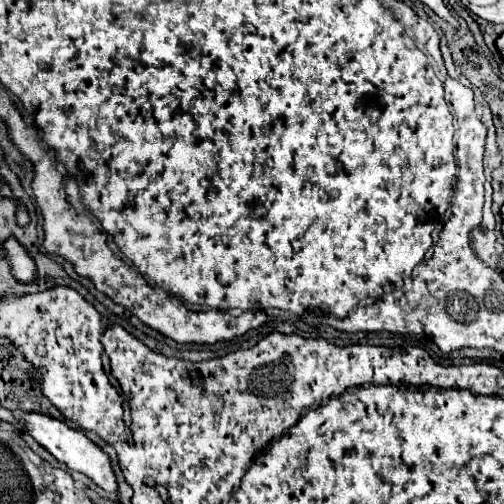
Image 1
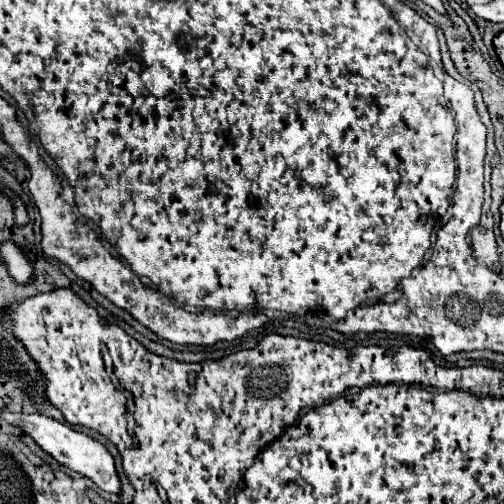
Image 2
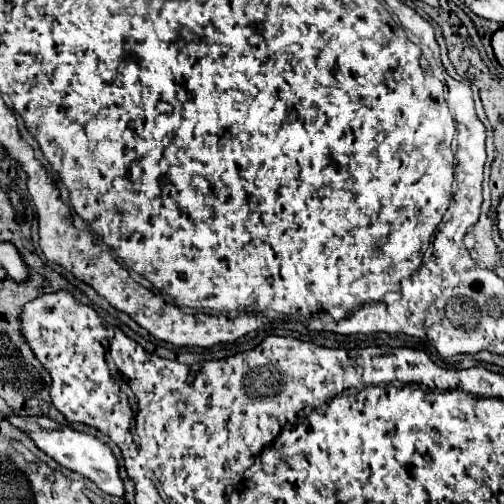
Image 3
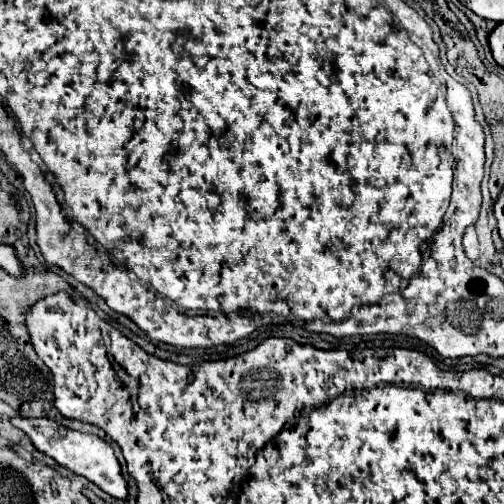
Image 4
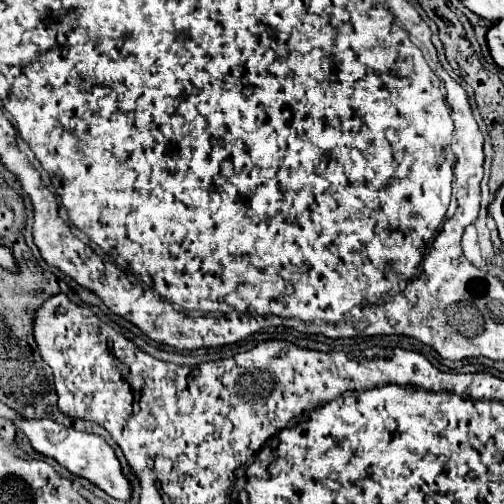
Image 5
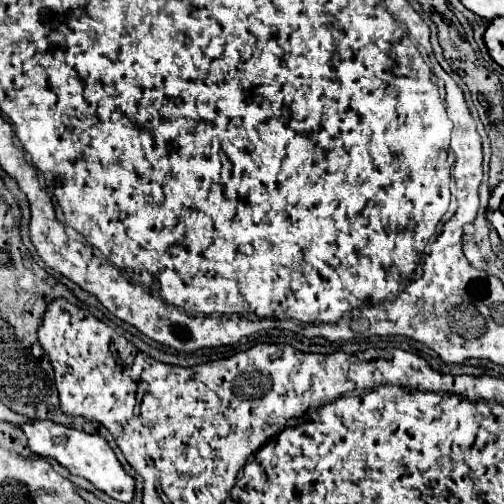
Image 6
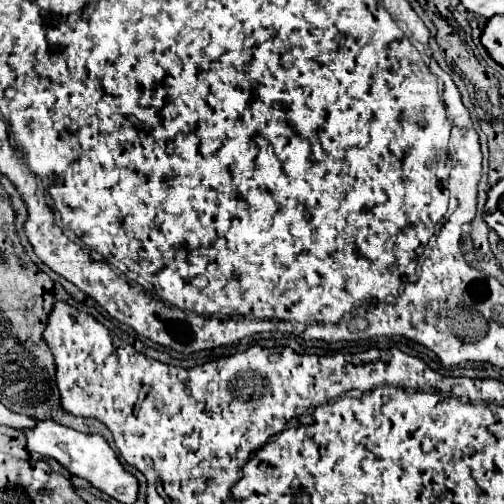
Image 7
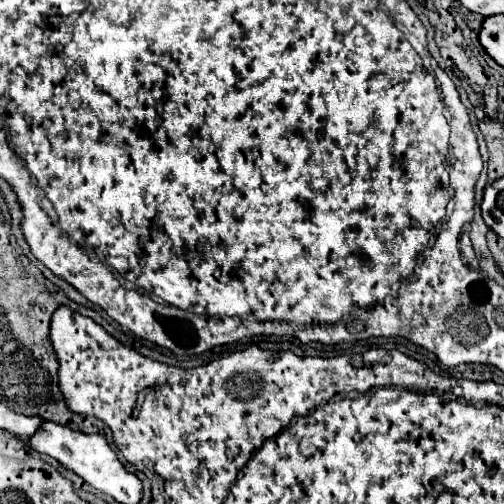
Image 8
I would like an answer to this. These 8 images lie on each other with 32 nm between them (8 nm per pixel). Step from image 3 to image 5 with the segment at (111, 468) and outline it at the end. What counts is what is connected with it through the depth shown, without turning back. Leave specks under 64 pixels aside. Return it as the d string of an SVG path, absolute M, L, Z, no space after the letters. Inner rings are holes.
M18 420L14 424L28 436L30 446L38 454L42 454L46 458L54 458L70 474L90 480L100 490L104 490L108 496L112 496L116 500L122 500L122 502L130 500L132 484L124 476L122 466L120 466L114 450L106 444L104 438L100 438L96 434L88 434L88 432L80 432L80 430L74 430L74 428L60 426L58 422L52 422L52 420Z

